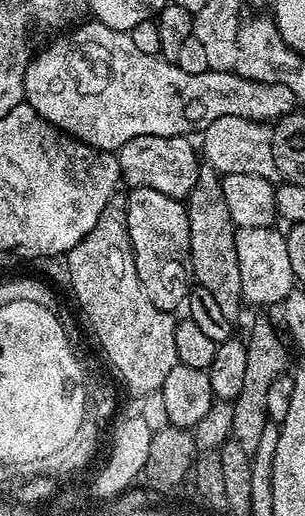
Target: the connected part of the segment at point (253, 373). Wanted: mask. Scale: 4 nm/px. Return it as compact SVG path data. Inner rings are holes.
M268 321L256 322L249 337L246 337L247 368L244 371L244 384L240 397L233 400L233 417L231 435L232 441L244 453L253 455L258 451L258 446L264 432L264 427L268 424L266 400L268 398L269 386L275 381L276 377L287 372L288 351L276 333L273 325Z

